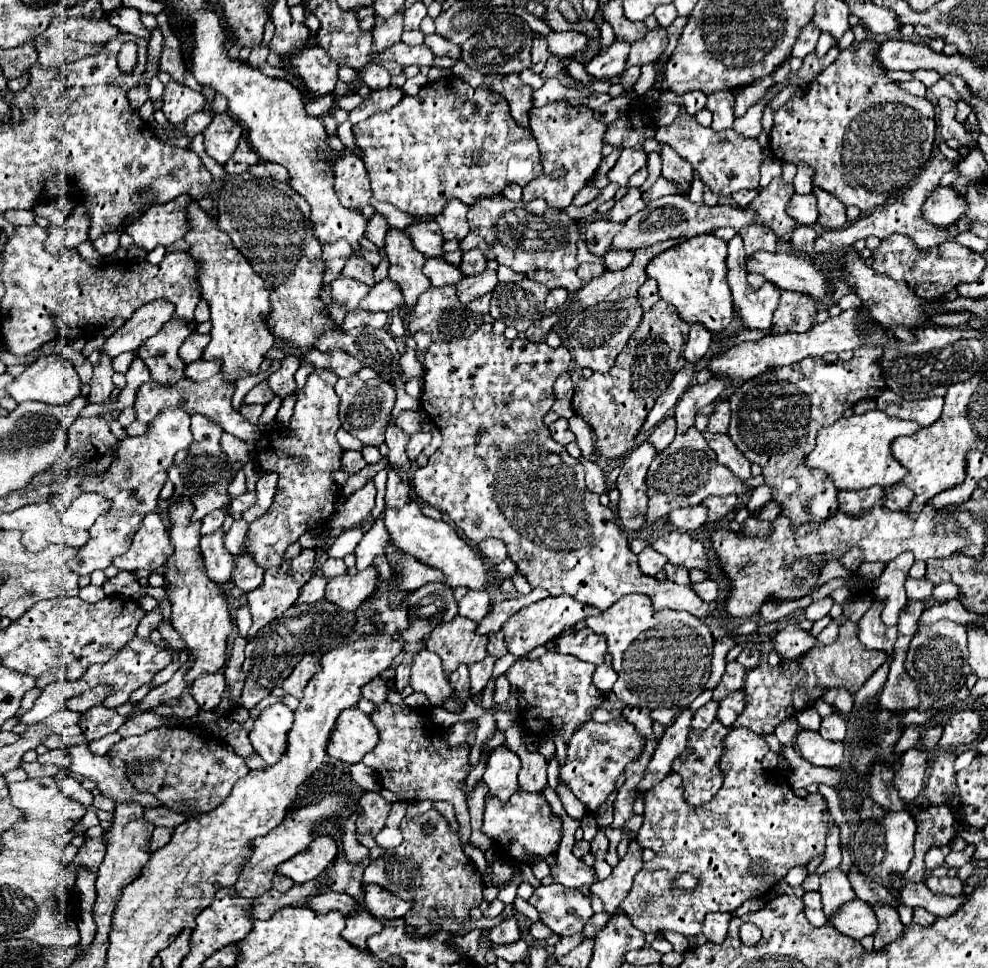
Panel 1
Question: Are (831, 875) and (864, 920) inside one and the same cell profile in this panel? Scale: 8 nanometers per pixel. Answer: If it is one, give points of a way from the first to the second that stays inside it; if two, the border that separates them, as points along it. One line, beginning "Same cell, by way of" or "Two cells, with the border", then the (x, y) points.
Two cells, with the border (828, 920), (831, 919), (832, 914), (835, 914), (840, 909), (840, 906), (851, 902), (857, 897)

